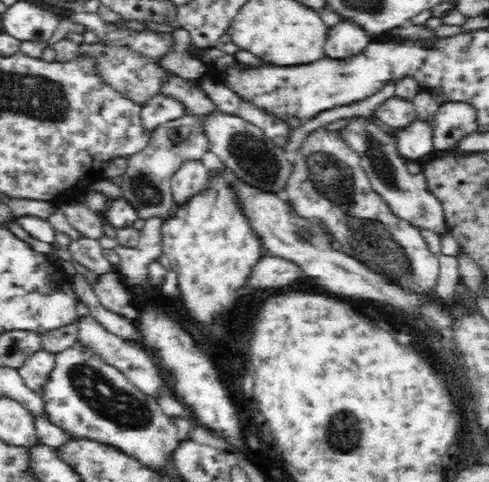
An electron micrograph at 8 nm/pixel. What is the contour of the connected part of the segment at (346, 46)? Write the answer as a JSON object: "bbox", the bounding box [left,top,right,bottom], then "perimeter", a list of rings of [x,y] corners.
{"bbox":[322,20,370,59],"perimeter":[[[343,20],[329,28],[322,48],[326,57],[346,59],[360,54],[370,42],[368,32],[364,32],[360,25]]]}

